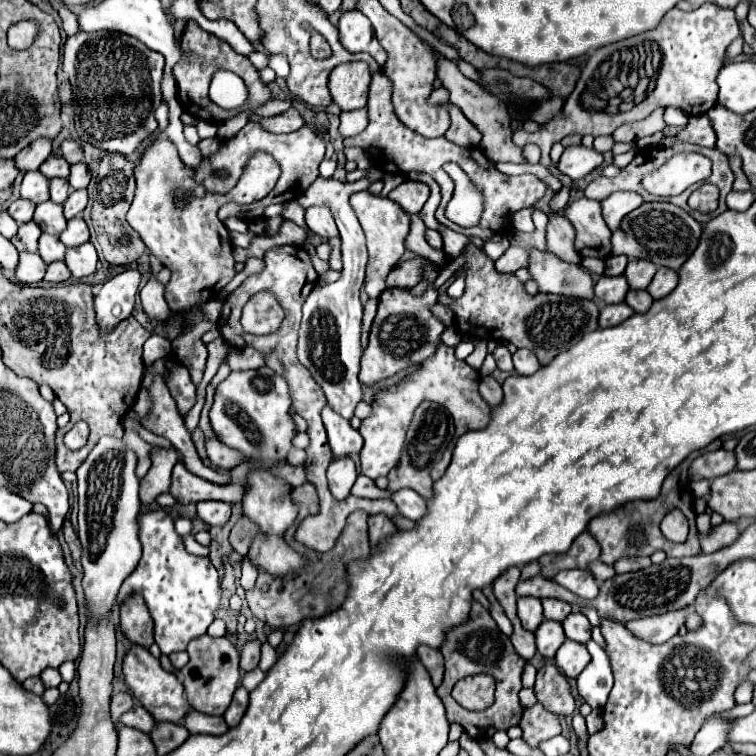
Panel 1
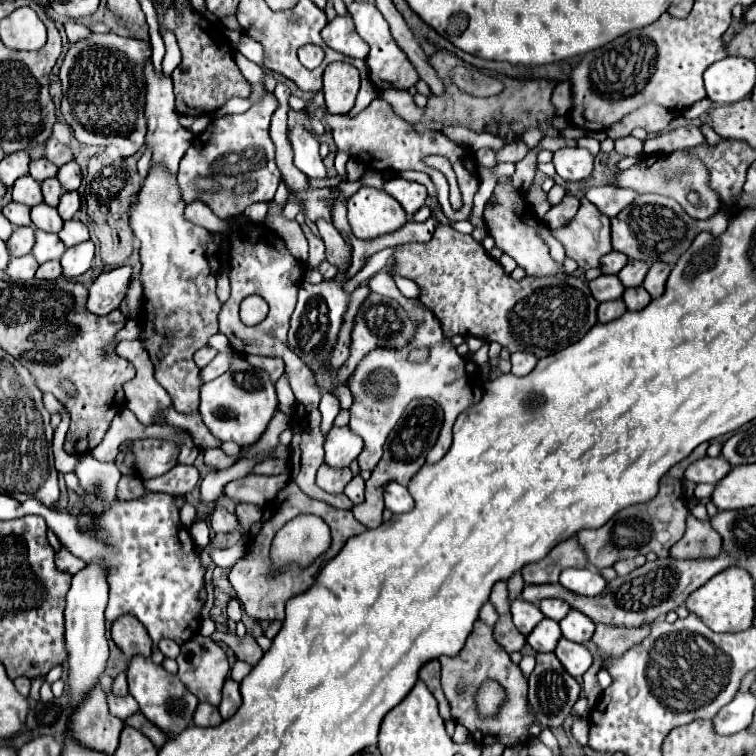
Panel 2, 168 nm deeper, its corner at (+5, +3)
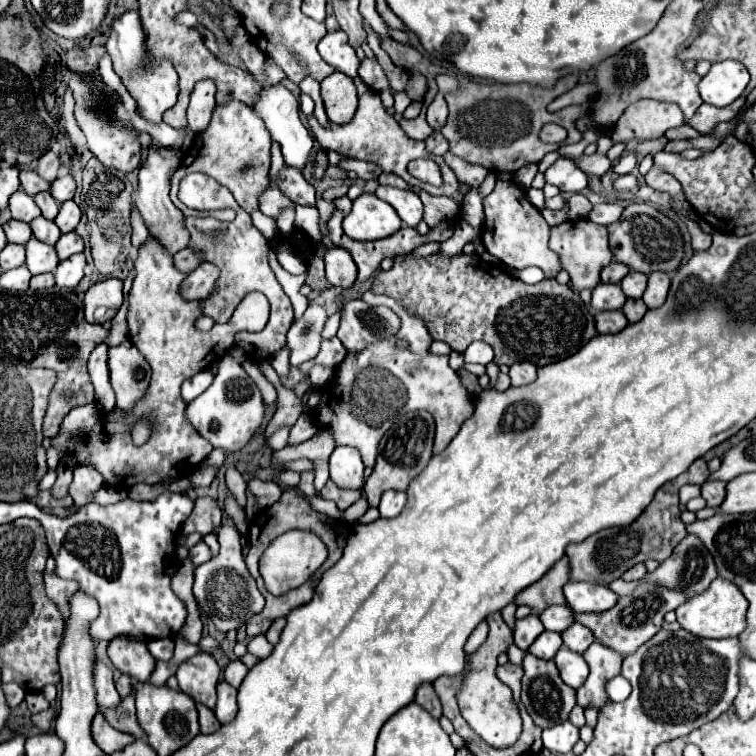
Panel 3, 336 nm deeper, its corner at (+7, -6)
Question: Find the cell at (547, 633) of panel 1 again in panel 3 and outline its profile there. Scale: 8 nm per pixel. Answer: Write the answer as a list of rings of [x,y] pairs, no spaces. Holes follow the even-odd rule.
[[[543,631],[541,637],[537,637],[537,641],[529,647],[529,651],[539,659],[553,659],[555,653],[561,649],[561,645],[563,645],[563,639],[559,633]]]

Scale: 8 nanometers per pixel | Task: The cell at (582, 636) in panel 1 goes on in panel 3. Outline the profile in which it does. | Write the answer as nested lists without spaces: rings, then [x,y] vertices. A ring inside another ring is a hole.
[[[573,623],[569,629],[565,629],[563,633],[561,633],[561,637],[563,637],[563,643],[571,649],[571,651],[575,651],[575,653],[583,653],[593,641],[595,641],[595,637],[593,637],[593,633],[585,627],[585,625],[581,625],[581,623]]]

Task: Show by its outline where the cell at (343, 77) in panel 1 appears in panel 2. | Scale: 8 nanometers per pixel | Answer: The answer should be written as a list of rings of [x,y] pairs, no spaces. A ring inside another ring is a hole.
[[[333,62],[323,72],[323,94],[327,112],[347,114],[359,90],[359,70],[347,62]]]

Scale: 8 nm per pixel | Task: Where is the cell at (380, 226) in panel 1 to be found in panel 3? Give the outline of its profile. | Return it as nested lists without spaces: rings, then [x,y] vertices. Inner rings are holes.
[[[361,193],[353,201],[351,213],[343,219],[345,233],[355,241],[373,241],[393,235],[401,229],[395,209],[373,193]]]

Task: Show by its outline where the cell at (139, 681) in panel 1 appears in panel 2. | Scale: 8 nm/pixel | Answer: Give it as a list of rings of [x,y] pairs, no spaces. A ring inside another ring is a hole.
[[[133,656],[127,668],[127,680],[129,680],[129,694],[139,702],[141,714],[147,720],[151,720],[157,728],[161,728],[169,736],[175,736],[183,732],[187,726],[191,726],[191,718],[197,708],[197,696],[191,694],[175,674],[169,674],[163,666],[155,664],[151,658]]]

